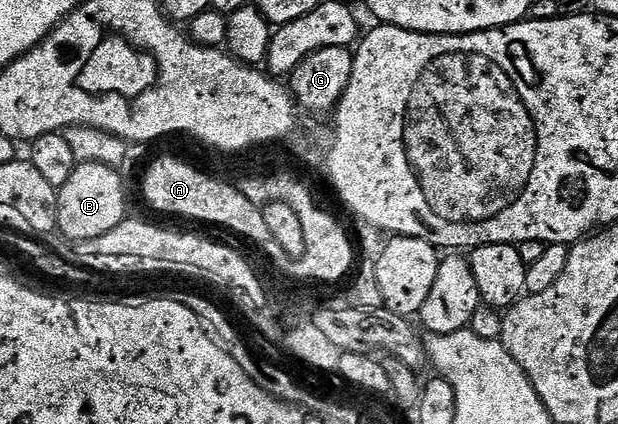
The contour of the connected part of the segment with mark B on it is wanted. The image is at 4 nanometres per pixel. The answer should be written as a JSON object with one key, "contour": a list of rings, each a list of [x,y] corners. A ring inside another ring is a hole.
{"contour":[[[86,162],[78,163],[77,167],[71,173],[68,181],[58,189],[56,225],[59,234],[64,234],[71,242],[82,240],[92,240],[94,237],[104,236],[119,225],[124,218],[127,218],[126,211],[126,191],[122,174],[117,168],[109,165]]]}

